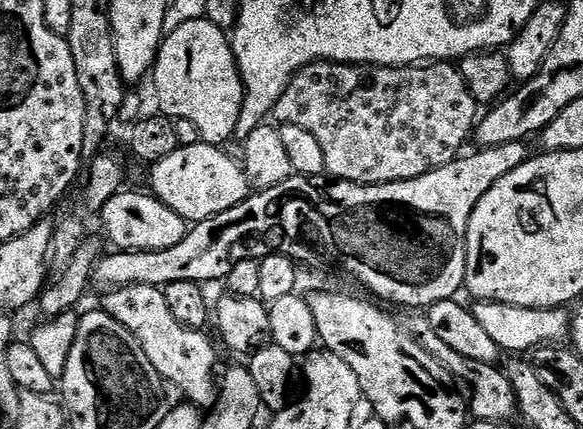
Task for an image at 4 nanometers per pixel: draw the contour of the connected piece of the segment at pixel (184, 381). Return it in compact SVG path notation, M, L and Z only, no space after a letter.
M121 285L109 288L105 293L108 294L104 297L103 312L118 319L118 323L122 323L122 327L126 327L126 331L130 331L134 335L134 339L138 339L142 351L146 351L146 359L150 359L150 363L154 363L161 378L169 386L177 385L188 396L185 398L191 404L198 405L205 411L211 410L212 406L216 404L218 396L218 369L216 373L216 349L212 346L211 339L207 337L207 332L182 327L182 323L178 323L178 319L174 319L174 315L170 315L170 306L167 305L164 298L163 288L154 285Z

